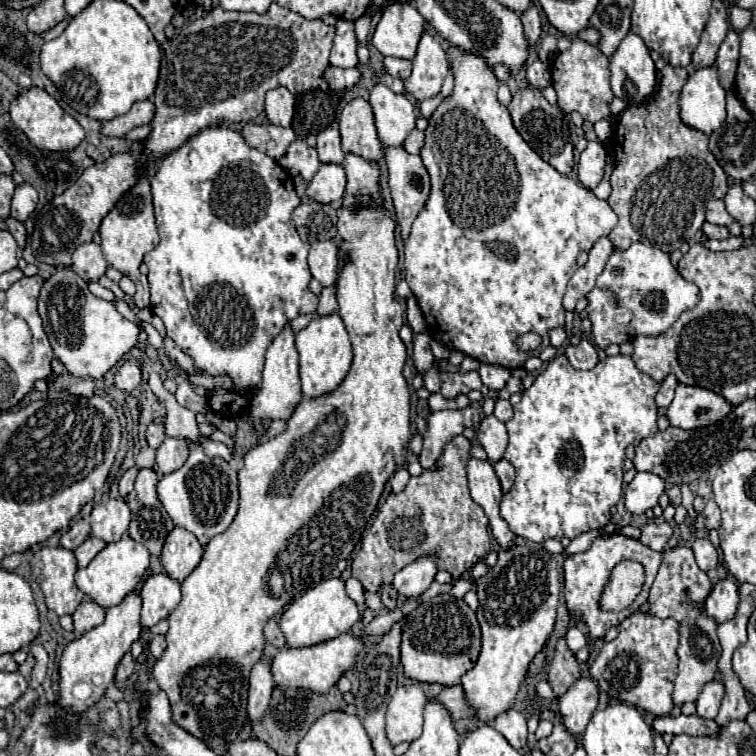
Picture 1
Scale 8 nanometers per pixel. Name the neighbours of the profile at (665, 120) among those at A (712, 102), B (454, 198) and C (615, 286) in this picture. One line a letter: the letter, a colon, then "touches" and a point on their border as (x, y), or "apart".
A: touches (679, 111)
B: touches (615, 215)
C: touches (643, 243)

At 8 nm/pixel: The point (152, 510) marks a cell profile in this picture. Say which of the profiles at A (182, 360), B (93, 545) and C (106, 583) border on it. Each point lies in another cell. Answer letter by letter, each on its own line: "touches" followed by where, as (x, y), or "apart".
A: apart
B: apart
C: touches (139, 543)

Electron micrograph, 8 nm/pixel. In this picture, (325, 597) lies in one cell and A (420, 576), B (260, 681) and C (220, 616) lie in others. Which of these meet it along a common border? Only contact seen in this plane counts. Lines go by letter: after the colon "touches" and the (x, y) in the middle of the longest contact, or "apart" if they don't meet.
A: apart
B: apart
C: touches (299, 596)

